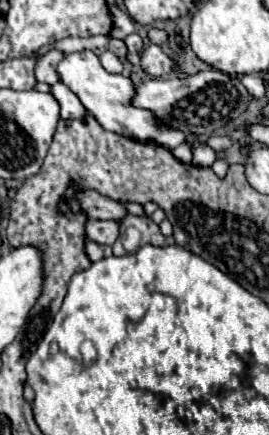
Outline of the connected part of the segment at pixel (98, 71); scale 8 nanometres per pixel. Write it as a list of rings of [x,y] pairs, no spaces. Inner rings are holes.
[[[81,51],[81,53],[71,53],[71,55],[65,55],[63,61],[59,61],[57,65],[57,75],[61,79],[61,83],[65,87],[69,87],[83,103],[83,107],[107,129],[107,131],[113,131],[113,133],[119,133],[119,135],[125,135],[129,139],[137,139],[137,141],[151,141],[151,143],[161,143],[163,147],[167,149],[175,149],[179,147],[183,141],[185,141],[185,133],[173,129],[169,131],[169,127],[161,127],[153,115],[149,115],[149,111],[141,111],[141,109],[135,109],[135,107],[129,107],[129,99],[133,97],[133,83],[129,77],[125,75],[113,75],[113,73],[107,73],[99,61],[99,57],[93,53],[93,51]]]

